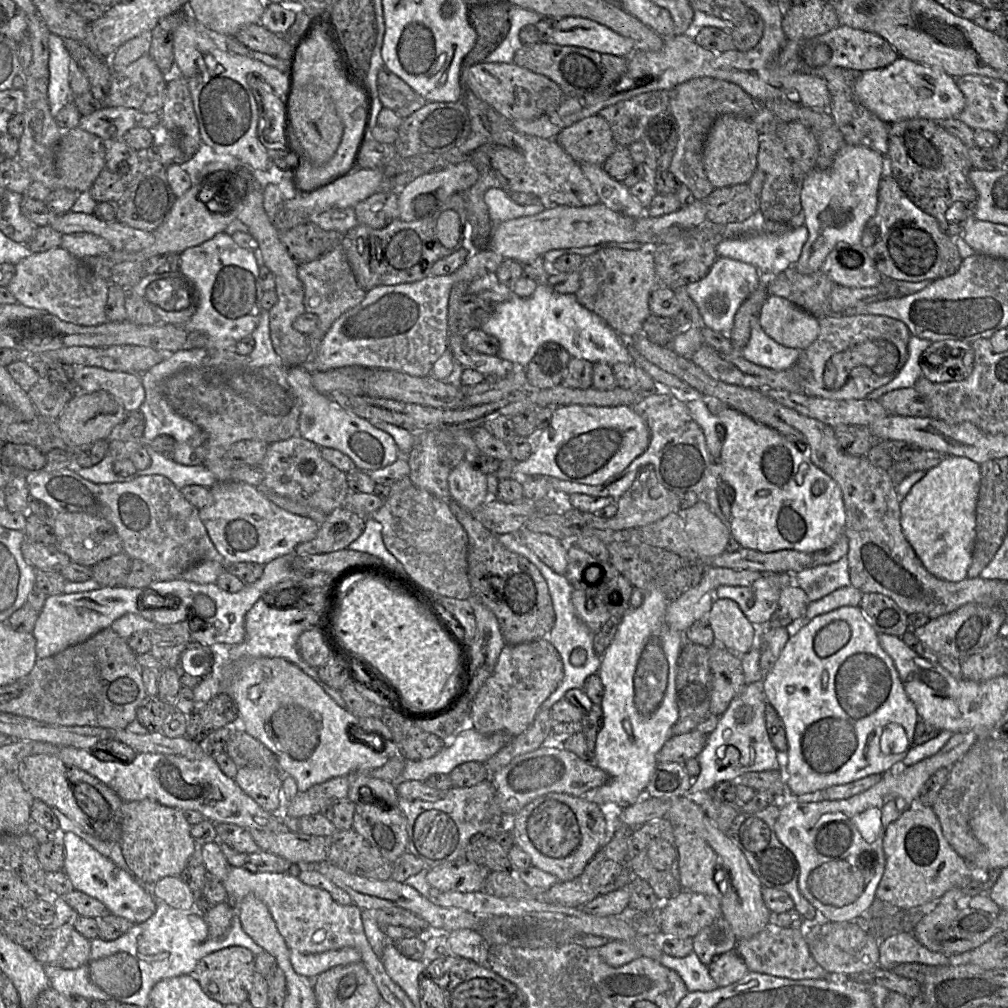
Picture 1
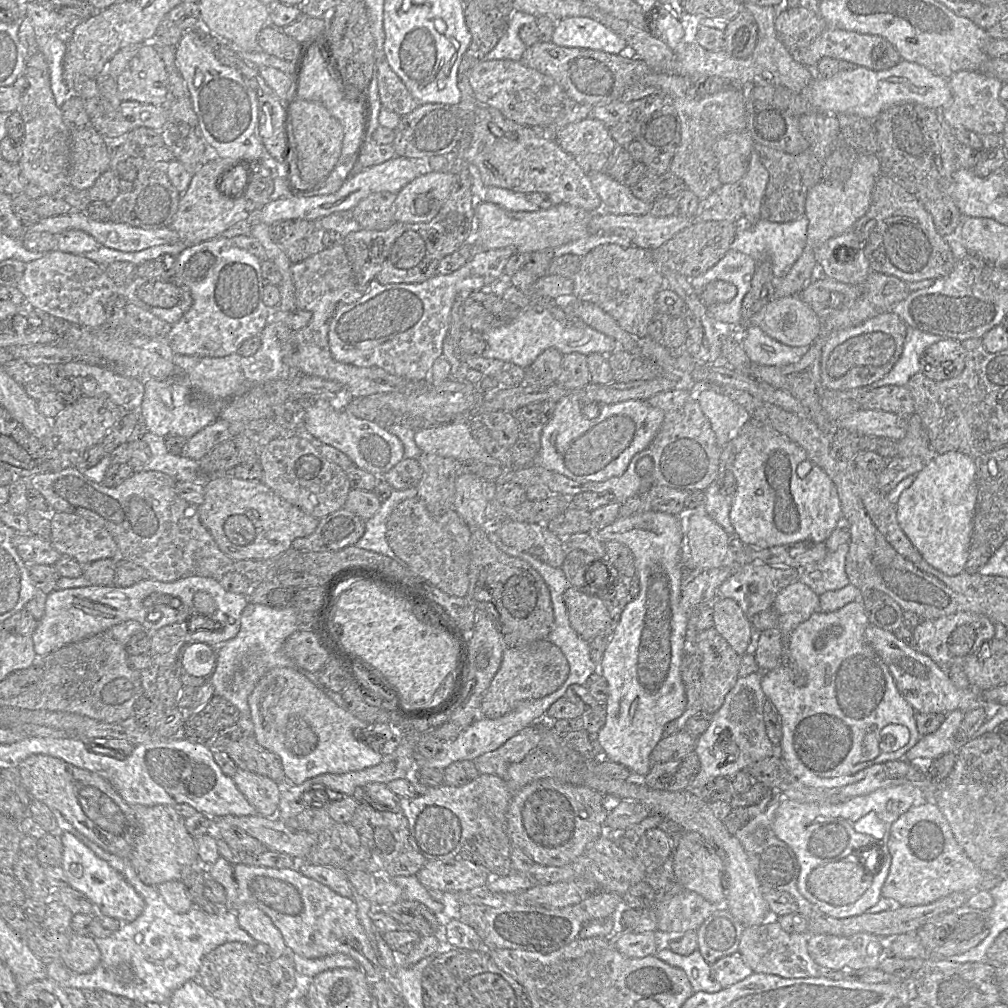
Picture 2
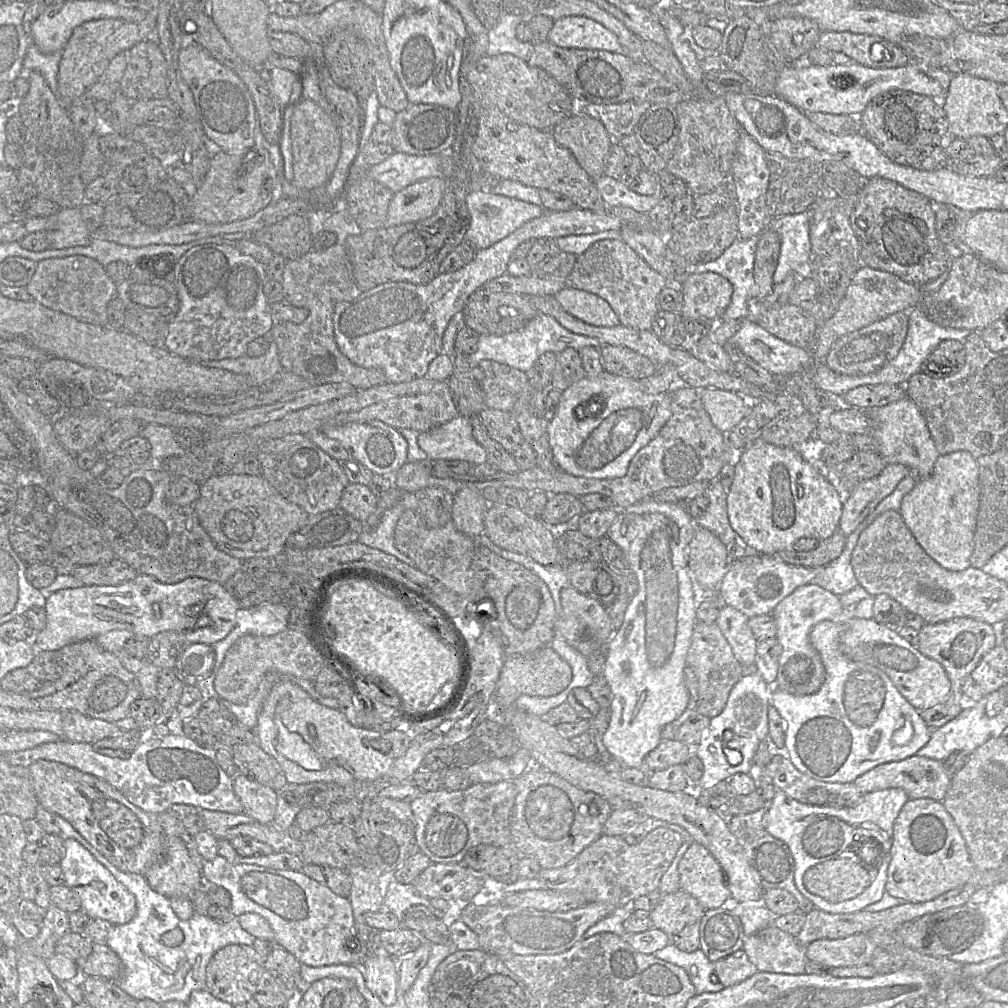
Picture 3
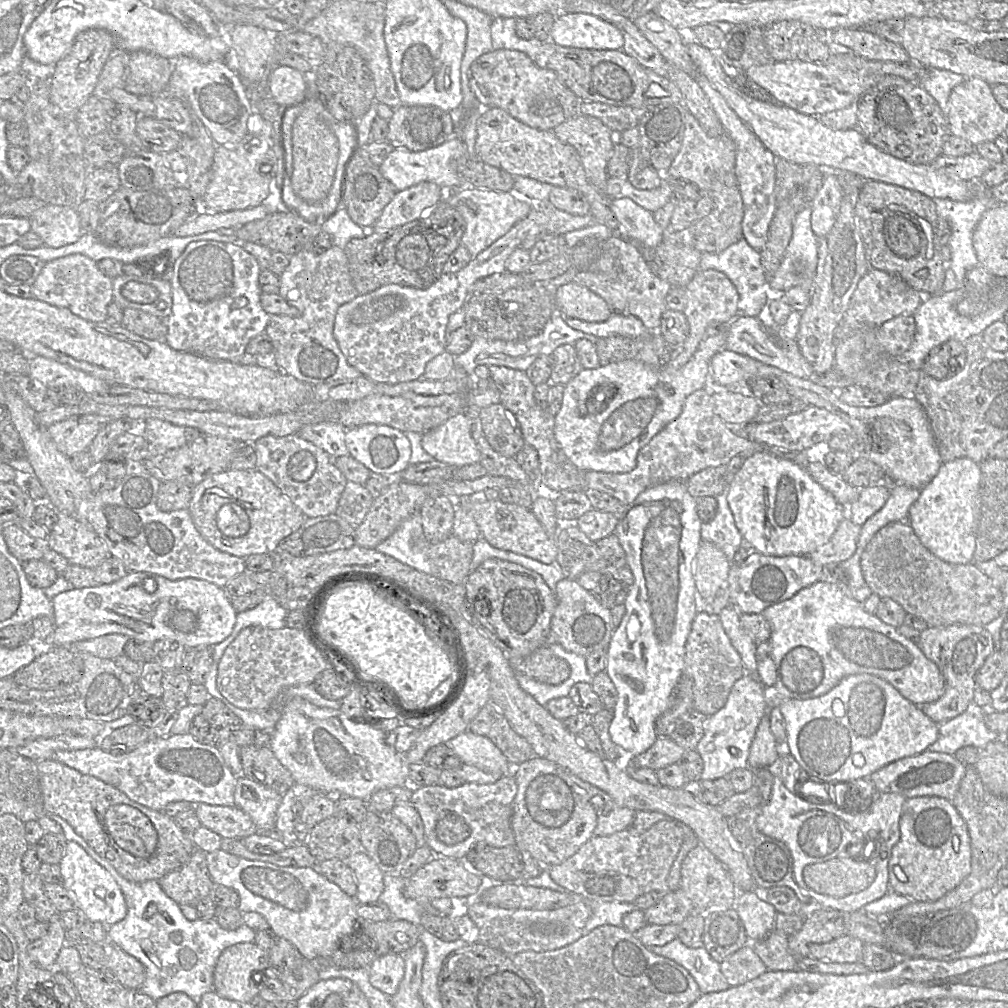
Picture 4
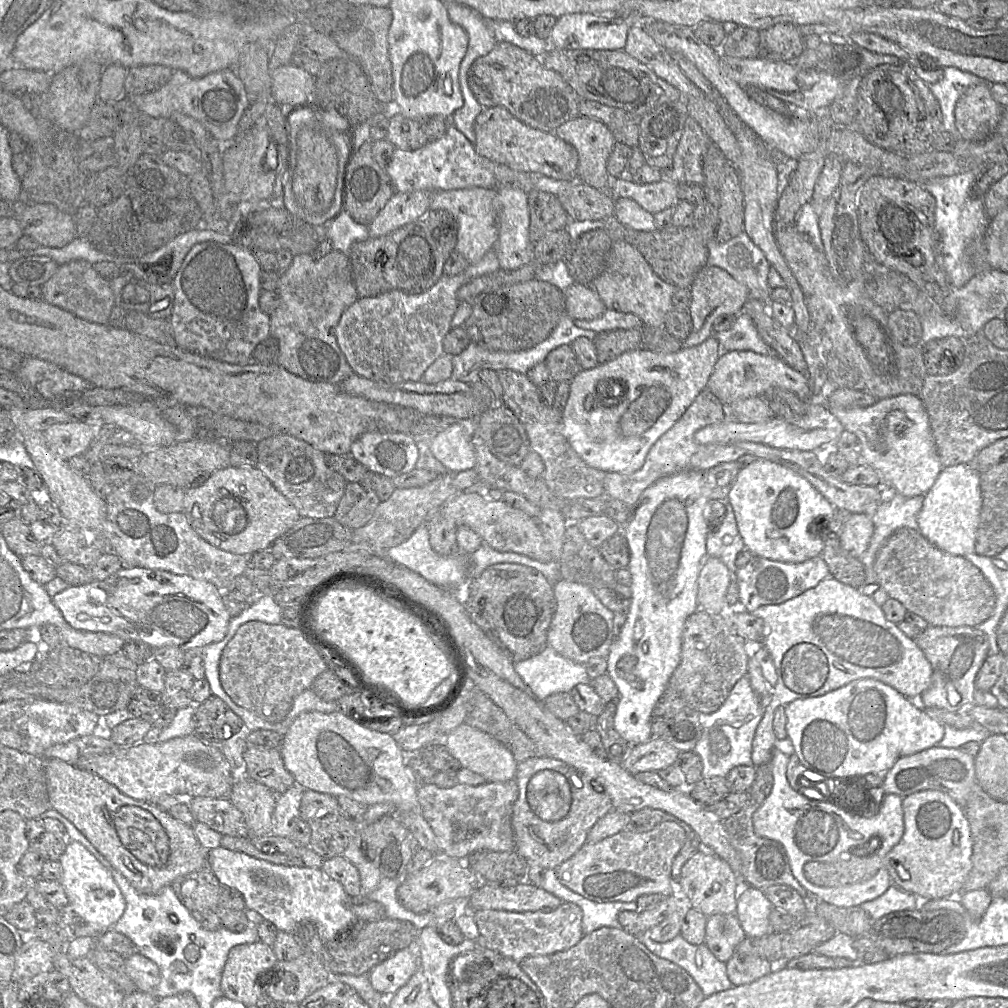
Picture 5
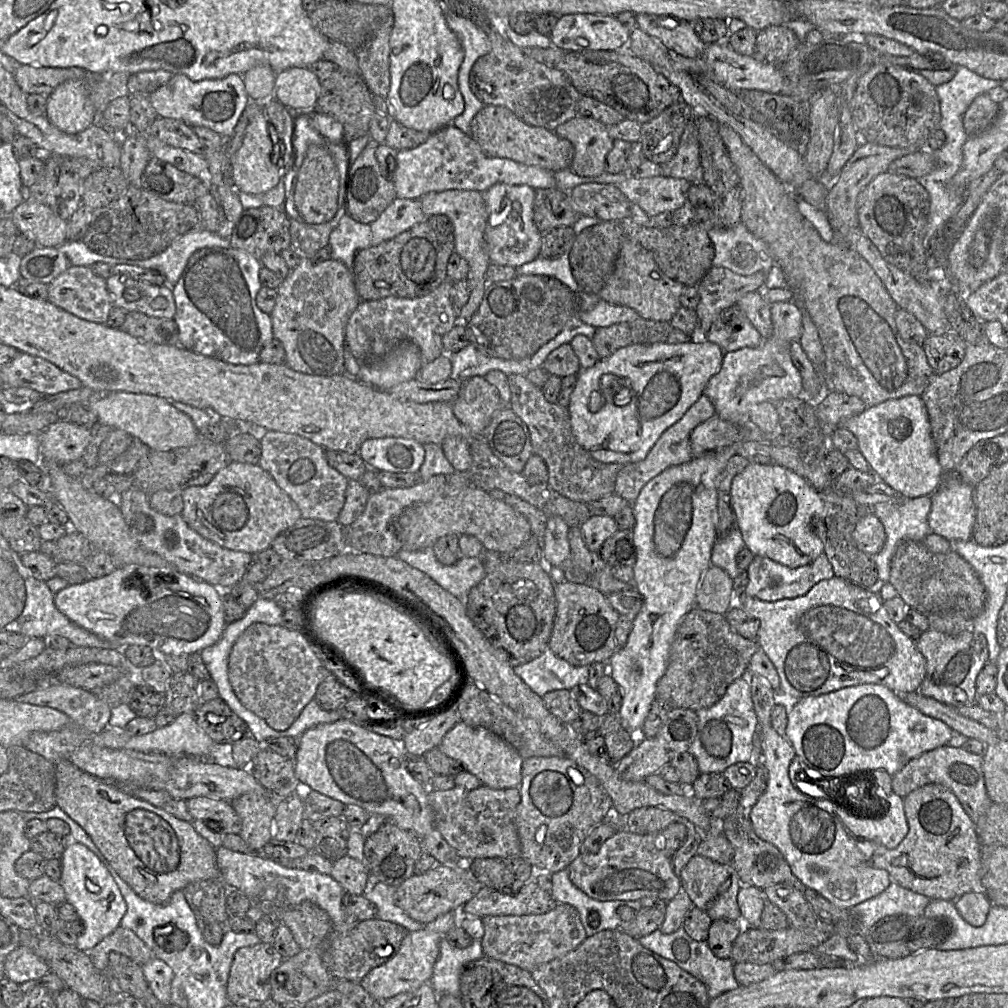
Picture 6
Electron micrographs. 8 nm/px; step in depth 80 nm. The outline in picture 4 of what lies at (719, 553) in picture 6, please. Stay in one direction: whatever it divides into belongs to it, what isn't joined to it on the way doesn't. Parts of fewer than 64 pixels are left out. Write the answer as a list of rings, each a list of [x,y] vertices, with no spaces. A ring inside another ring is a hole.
[[[728,490],[716,496],[717,512],[708,522],[702,522],[701,539],[718,547],[733,563],[735,553],[740,548],[743,537],[737,529],[727,502]]]

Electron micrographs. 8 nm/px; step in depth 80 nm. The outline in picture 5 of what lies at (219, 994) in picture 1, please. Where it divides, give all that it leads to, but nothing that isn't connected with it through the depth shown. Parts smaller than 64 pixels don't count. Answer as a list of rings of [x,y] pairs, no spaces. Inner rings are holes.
[[[260,941],[234,946],[229,951],[221,977],[223,996],[246,1006],[255,1005],[265,996],[267,986],[264,986],[263,978],[277,963],[272,948]]]

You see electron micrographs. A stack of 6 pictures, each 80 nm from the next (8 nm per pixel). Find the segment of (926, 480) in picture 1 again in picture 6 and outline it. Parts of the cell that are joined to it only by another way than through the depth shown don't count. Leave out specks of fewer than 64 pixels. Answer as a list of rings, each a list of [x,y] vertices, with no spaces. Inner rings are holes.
[[[956,473],[945,474],[931,495],[928,515],[931,531],[951,542],[970,540],[976,519],[973,493],[974,487],[963,482]]]

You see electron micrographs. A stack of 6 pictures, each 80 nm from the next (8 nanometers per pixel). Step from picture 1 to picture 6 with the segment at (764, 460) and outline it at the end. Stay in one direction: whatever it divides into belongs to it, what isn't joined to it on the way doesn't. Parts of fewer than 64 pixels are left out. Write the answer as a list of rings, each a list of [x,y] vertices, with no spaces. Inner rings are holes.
[[[749,463],[732,481],[729,504],[735,514],[735,526],[739,528],[745,547],[754,556],[767,557],[789,568],[798,568],[815,561],[824,551],[823,540],[814,531],[819,521],[824,521],[826,505],[821,493],[804,478],[776,464]]]

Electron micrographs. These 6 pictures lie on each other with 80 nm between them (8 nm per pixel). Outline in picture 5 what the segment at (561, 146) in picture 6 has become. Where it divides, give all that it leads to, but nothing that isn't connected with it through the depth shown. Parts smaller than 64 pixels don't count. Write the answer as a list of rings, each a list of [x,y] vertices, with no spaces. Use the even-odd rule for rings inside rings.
[[[484,108],[474,122],[476,152],[498,164],[527,174],[544,175],[556,180],[578,181],[578,153],[554,132],[533,129],[515,118],[506,108]]]

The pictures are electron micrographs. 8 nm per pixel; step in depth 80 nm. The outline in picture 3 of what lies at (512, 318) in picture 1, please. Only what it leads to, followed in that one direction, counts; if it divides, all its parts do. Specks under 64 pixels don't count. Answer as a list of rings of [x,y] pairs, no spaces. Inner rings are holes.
[[[539,313],[520,331],[502,336],[480,335],[477,350],[475,353],[468,355],[468,359],[472,368],[478,366],[483,360],[492,360],[526,372],[546,352],[557,354],[566,348],[580,350],[586,346],[599,349],[602,344],[595,338],[567,330],[552,316]]]

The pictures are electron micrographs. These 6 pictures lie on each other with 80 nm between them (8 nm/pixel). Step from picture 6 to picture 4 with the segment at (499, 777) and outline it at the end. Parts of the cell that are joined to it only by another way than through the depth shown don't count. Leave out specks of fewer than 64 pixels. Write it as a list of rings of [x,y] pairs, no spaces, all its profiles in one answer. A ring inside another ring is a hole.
[[[465,731],[446,743],[464,764],[500,775],[512,773],[512,767],[500,749],[487,737]]]

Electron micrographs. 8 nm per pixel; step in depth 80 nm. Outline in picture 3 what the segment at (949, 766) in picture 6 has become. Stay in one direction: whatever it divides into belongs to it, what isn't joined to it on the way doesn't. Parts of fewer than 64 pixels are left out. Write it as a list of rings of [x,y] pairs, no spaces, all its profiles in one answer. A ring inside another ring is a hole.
[[[914,755],[904,760],[880,764],[856,778],[853,783],[862,794],[900,788],[910,799],[928,798],[942,801],[949,789],[952,776],[953,774],[944,768],[942,761]]]

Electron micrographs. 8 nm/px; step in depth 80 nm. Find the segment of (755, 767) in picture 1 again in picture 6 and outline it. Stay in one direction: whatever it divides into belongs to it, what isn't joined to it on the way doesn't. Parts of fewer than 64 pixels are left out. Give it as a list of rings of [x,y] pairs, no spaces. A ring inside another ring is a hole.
[[[749,673],[731,683],[716,704],[696,713],[698,730],[689,752],[697,760],[700,774],[723,773],[736,763],[754,761],[758,719],[751,697]]]

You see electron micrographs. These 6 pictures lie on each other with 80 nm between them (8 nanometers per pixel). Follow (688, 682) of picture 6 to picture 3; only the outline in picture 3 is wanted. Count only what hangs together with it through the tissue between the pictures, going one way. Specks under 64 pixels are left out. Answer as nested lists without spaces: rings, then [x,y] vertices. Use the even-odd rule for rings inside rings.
[[[697,622],[693,631],[691,643],[687,653],[687,665],[692,667],[698,678],[697,713],[710,719],[718,716],[727,703],[732,688],[742,677],[743,665],[737,660],[732,648],[723,636],[716,623],[705,624]]]

